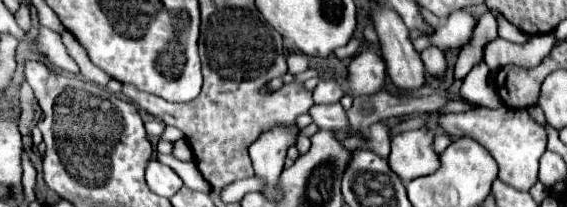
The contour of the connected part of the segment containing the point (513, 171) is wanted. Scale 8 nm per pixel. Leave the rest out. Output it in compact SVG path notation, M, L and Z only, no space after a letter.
M502 105L500 109L478 107L468 113L442 111L438 113L438 125L452 139L470 137L478 141L480 145L484 145L494 157L494 161L498 163L500 181L520 191L528 191L538 181L538 159L546 151L548 135L546 135L544 125L538 125L536 121L532 121L526 109L508 109L506 105Z

